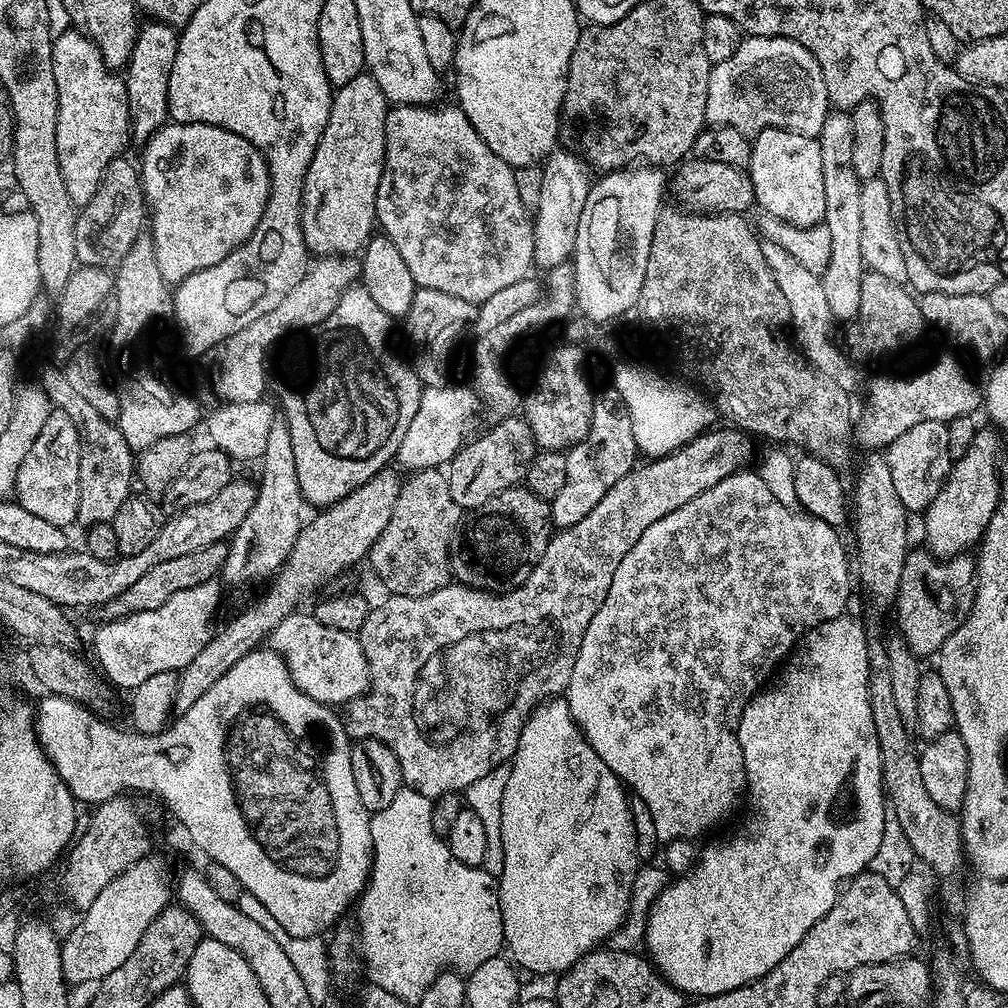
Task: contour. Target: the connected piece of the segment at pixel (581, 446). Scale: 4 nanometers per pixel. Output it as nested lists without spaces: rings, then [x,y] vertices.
[[[597,399],[590,418],[590,430],[584,439],[567,449],[566,482],[562,482],[562,490],[550,502],[553,525],[563,530],[574,526],[574,522],[582,522],[582,518],[586,518],[586,514],[590,514],[590,510],[606,498],[606,490],[610,490],[618,478],[626,478],[626,474],[637,467],[636,456],[638,449],[630,426],[630,414],[623,400]]]

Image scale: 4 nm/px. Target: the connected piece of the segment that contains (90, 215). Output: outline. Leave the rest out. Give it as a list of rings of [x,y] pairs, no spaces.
[[[114,159],[110,166],[106,166],[102,182],[98,190],[94,190],[94,198],[90,198],[90,202],[79,209],[76,217],[74,250],[77,261],[85,268],[115,269],[145,227],[146,205],[140,174],[133,161],[131,164],[124,159]]]

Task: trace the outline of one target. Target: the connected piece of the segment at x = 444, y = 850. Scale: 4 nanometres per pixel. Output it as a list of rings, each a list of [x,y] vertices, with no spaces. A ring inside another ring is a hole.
[[[405,786],[400,793],[386,806],[386,810],[378,810],[370,816],[370,838],[372,839],[372,873],[368,876],[368,887],[364,889],[359,901],[360,924],[358,923],[358,952],[362,957],[362,968],[375,987],[382,990],[390,990],[390,994],[396,994],[398,998],[415,1002],[426,994],[426,990],[446,971],[467,974],[478,970],[482,962],[501,955],[505,947],[504,927],[502,926],[502,910],[500,909],[500,893],[497,891],[498,880],[491,872],[487,872],[483,866],[475,864],[463,864],[454,858],[454,854],[448,849],[447,843],[440,839],[431,825],[431,810],[433,801],[427,796],[412,791]]]

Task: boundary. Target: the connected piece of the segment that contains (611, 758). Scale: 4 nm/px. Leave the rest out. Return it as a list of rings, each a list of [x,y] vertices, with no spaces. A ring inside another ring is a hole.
[[[741,470],[730,478],[722,478],[718,486],[710,486],[710,490],[698,494],[698,498],[690,498],[686,506],[678,506],[678,510],[658,518],[658,522],[650,525],[646,534],[630,546],[626,558],[618,562],[618,570],[614,570],[614,582],[610,582],[610,590],[602,606],[598,606],[598,614],[594,614],[594,618],[590,618],[590,626],[586,626],[578,658],[574,662],[574,674],[570,674],[566,689],[568,709],[580,733],[587,738],[598,758],[602,758],[612,773],[631,789],[635,799],[646,802],[650,818],[654,818],[656,839],[660,842],[697,838],[710,831],[735,806],[736,799],[745,795],[740,719],[746,706],[765,687],[764,679],[781,667],[782,661],[809,628],[817,628],[822,622],[845,615],[847,609],[844,607],[848,604],[850,556],[844,553],[841,533],[826,522],[813,520],[807,514],[782,506],[782,502],[766,490],[766,482],[762,482],[760,475],[748,471]]]

